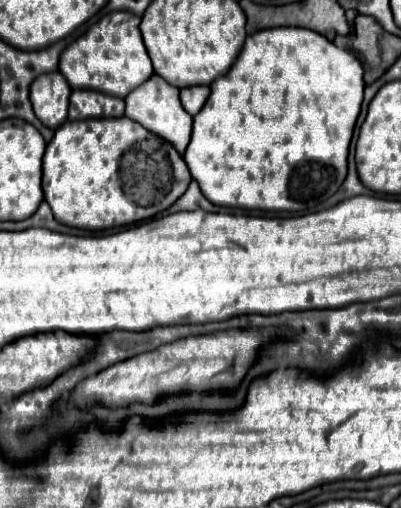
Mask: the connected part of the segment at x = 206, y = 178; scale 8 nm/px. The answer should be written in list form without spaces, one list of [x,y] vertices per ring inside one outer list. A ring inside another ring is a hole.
[[[269,28],[269,30],[255,32],[253,36],[247,36],[239,58],[229,68],[229,72],[219,76],[211,84],[211,96],[207,98],[203,110],[193,118],[193,136],[191,136],[191,142],[183,154],[183,160],[187,162],[191,176],[193,176],[193,180],[197,180],[205,198],[209,198],[217,206],[243,208],[243,210],[261,208],[261,210],[279,210],[279,212],[311,210],[321,200],[335,194],[347,176],[345,160],[349,154],[353,126],[355,126],[355,120],[361,110],[361,100],[363,100],[363,68],[351,52],[337,48],[321,34],[317,34],[313,30],[305,30],[305,28]]]

